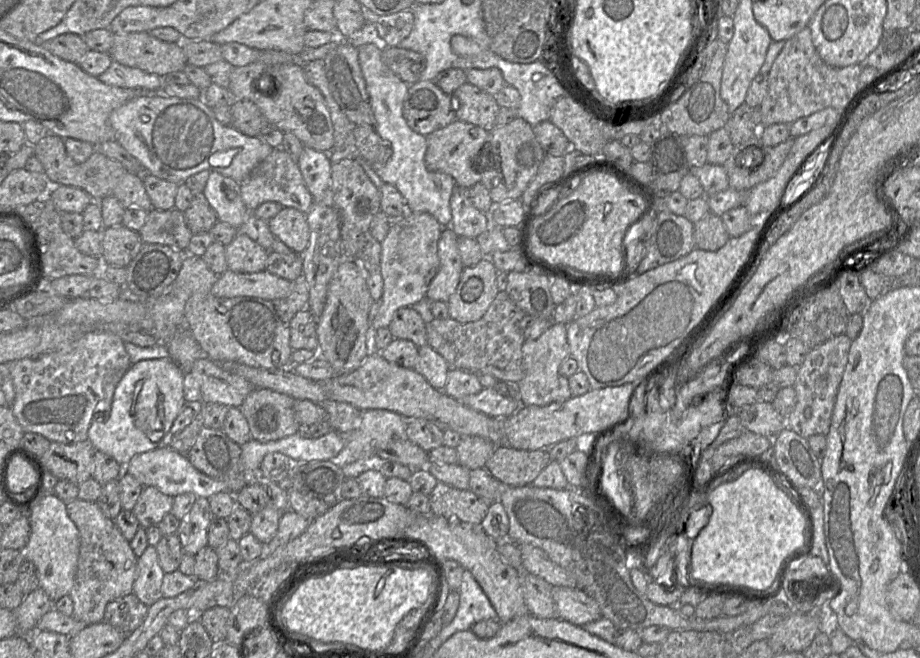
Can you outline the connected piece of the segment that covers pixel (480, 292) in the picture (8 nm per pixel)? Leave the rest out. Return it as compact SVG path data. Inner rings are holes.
M484 257L475 266L464 267L455 292L446 302L449 318L460 323L482 318L499 292L497 274L489 257Z

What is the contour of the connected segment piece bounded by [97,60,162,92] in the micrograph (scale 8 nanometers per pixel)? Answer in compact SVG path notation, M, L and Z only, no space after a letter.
M114 60L109 68L97 78L104 84L121 88L141 89L149 92L161 92L162 88L162 77L159 75L125 66Z

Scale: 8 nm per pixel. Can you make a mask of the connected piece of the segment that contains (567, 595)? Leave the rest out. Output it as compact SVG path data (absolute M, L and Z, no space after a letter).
M554 586L552 596L557 617L569 623L582 627L603 617L598 603L579 588Z

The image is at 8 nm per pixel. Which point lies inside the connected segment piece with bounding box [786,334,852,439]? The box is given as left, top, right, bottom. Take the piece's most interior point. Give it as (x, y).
(818, 377)

